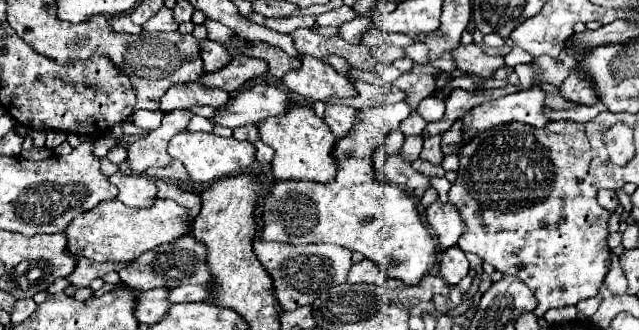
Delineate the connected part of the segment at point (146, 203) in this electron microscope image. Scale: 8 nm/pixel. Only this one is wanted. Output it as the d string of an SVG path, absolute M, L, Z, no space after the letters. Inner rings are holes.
M113 174L111 178L111 184L115 184L119 188L119 194L117 198L127 204L127 206L133 206L133 208L149 208L155 198L157 198L157 186L155 186L155 180L153 178L147 178L143 174Z

